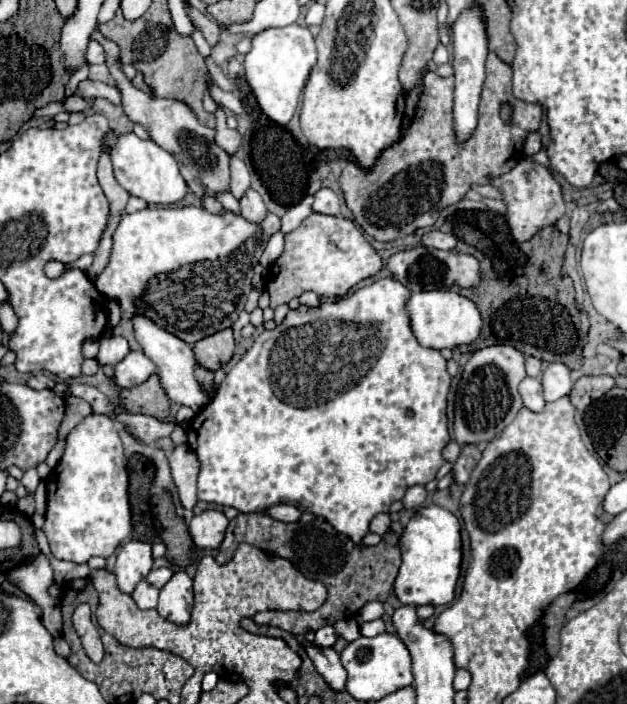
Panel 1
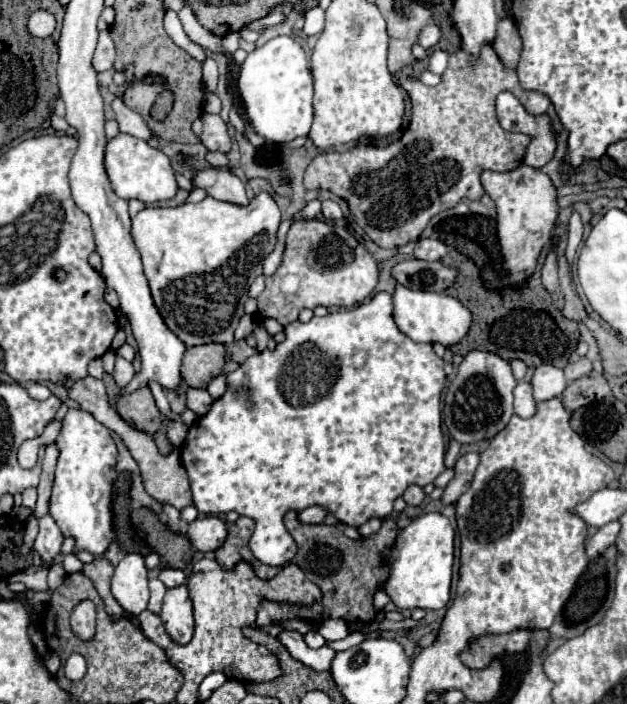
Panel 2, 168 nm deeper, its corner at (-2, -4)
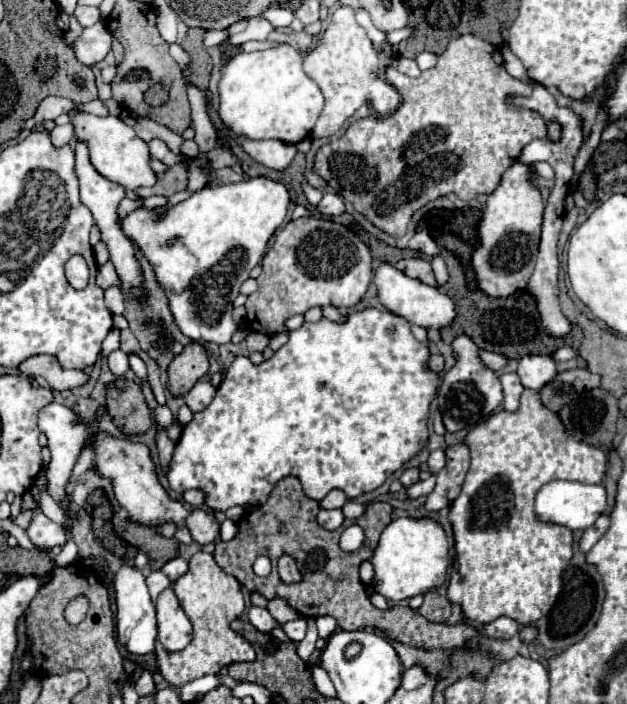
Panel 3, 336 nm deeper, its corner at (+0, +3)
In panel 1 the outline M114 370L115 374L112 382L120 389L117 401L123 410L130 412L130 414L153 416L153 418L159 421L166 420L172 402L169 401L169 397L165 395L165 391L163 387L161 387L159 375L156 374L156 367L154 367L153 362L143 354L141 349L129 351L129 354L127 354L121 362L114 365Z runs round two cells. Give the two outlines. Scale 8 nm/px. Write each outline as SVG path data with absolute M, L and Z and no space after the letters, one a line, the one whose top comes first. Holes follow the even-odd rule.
M141 349L129 351L129 354L121 362L114 365L114 370L115 374L112 382L119 389L139 386L156 373L153 362L143 354Z
M156 373L139 386L120 389L117 401L119 406L130 414L145 414L159 421L166 420L172 404L165 395L159 375Z

